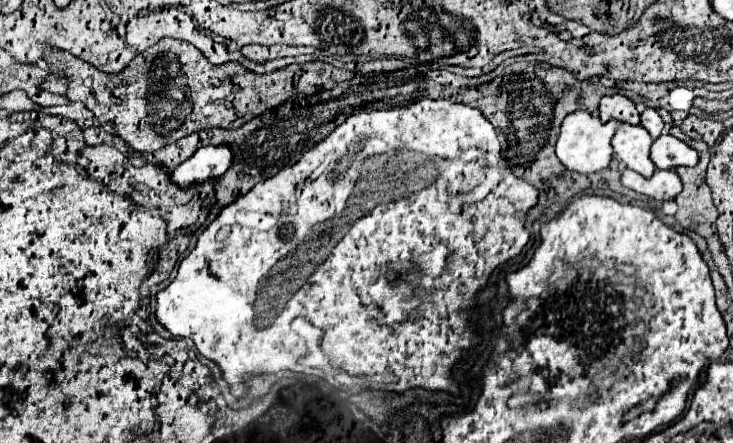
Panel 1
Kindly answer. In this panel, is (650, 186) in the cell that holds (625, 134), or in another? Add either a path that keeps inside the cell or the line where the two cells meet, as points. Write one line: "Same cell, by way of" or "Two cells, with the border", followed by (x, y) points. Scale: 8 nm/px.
Two cells, with the border (626, 168), (632, 169), (632, 171), (635, 171), (636, 173), (643, 175), (644, 177), (651, 177), (657, 168)

